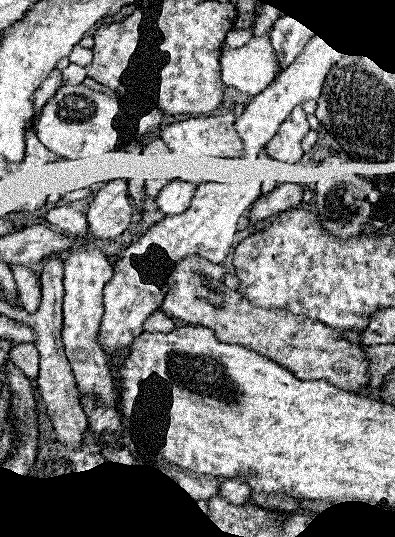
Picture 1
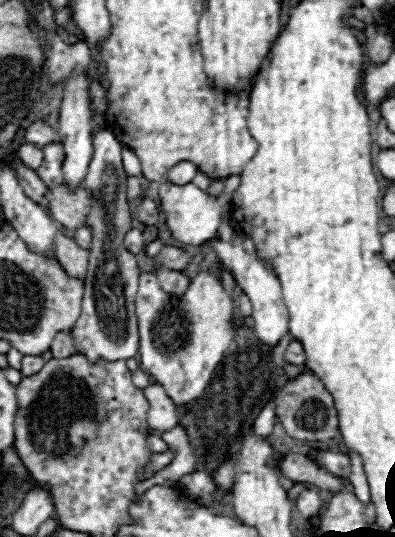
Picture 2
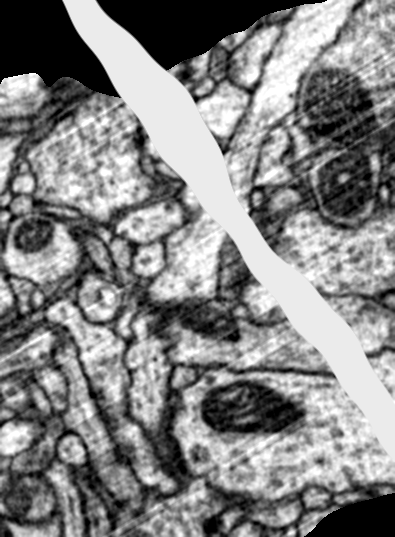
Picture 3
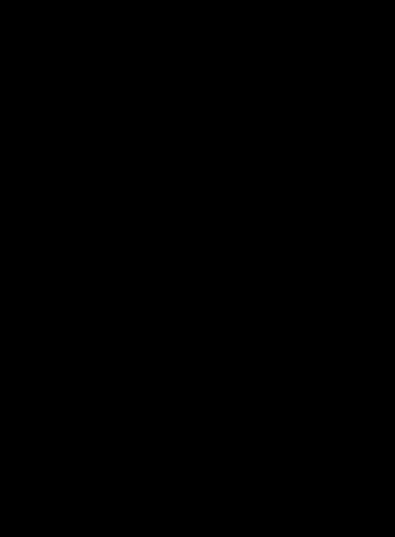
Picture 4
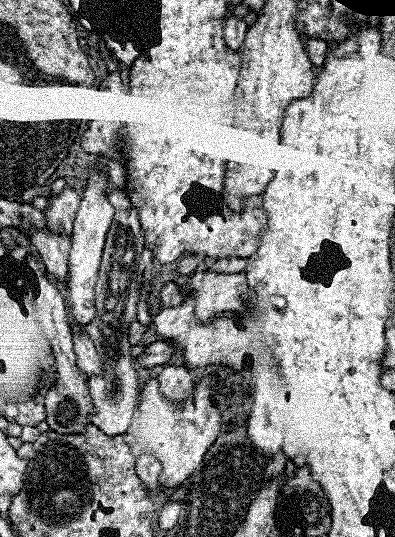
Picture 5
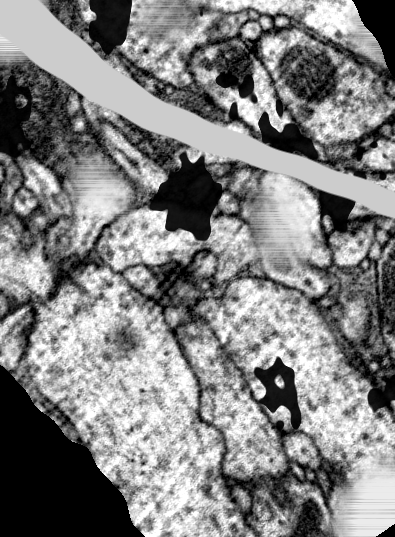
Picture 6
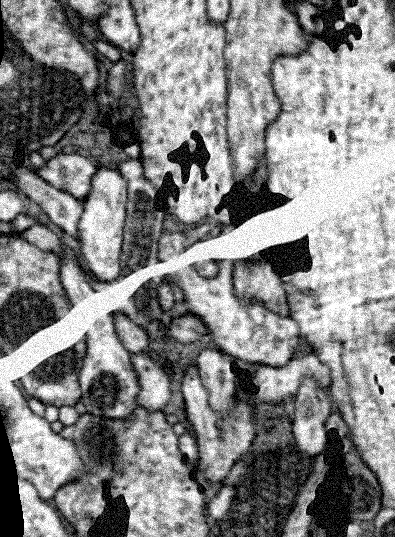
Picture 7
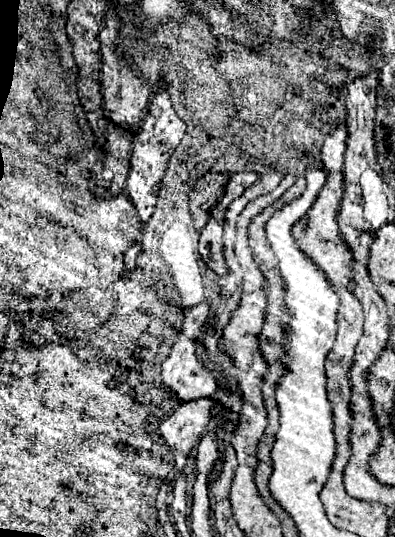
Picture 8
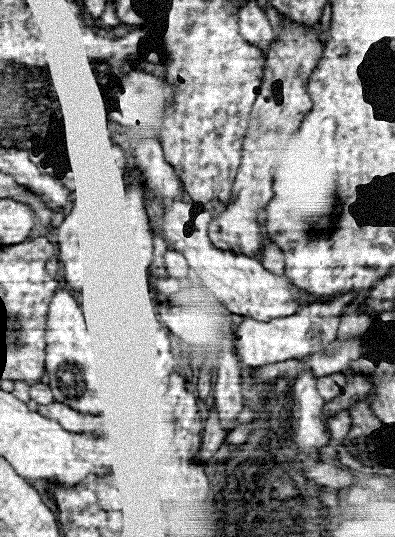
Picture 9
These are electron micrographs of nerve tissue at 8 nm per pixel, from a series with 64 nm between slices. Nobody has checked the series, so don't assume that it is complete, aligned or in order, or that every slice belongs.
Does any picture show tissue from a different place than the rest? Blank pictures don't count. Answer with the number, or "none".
8

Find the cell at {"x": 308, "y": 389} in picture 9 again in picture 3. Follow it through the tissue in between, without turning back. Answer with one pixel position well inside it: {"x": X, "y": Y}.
{"x": 17, "y": 435}

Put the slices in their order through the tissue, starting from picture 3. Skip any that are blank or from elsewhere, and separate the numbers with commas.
3, 1, 9, 6, 7, 5, 2

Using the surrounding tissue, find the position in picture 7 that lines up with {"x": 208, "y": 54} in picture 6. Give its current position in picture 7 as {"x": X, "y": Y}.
{"x": 119, "y": 418}

